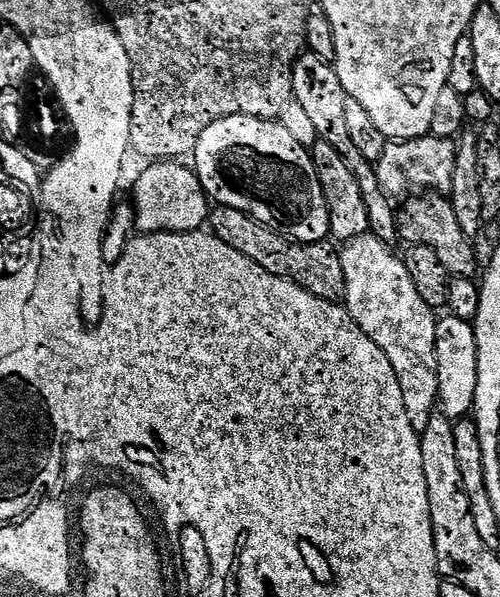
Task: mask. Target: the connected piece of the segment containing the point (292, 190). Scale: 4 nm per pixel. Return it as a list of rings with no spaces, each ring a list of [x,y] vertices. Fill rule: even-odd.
[[[243,115],[213,121],[193,148],[192,168],[210,202],[243,211],[291,241],[326,240],[327,199],[323,199],[323,187],[319,187],[319,175],[315,175],[313,154],[281,123],[277,119]]]

